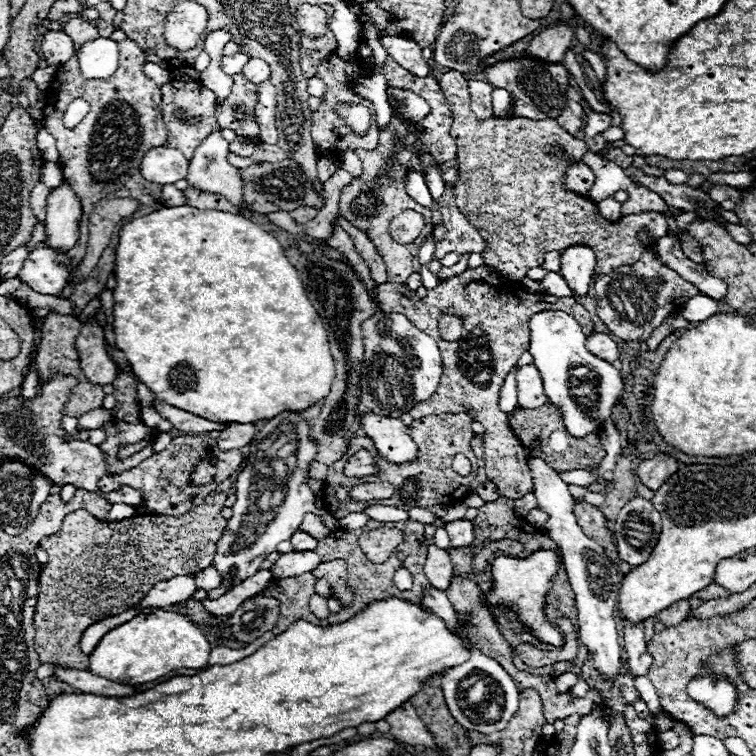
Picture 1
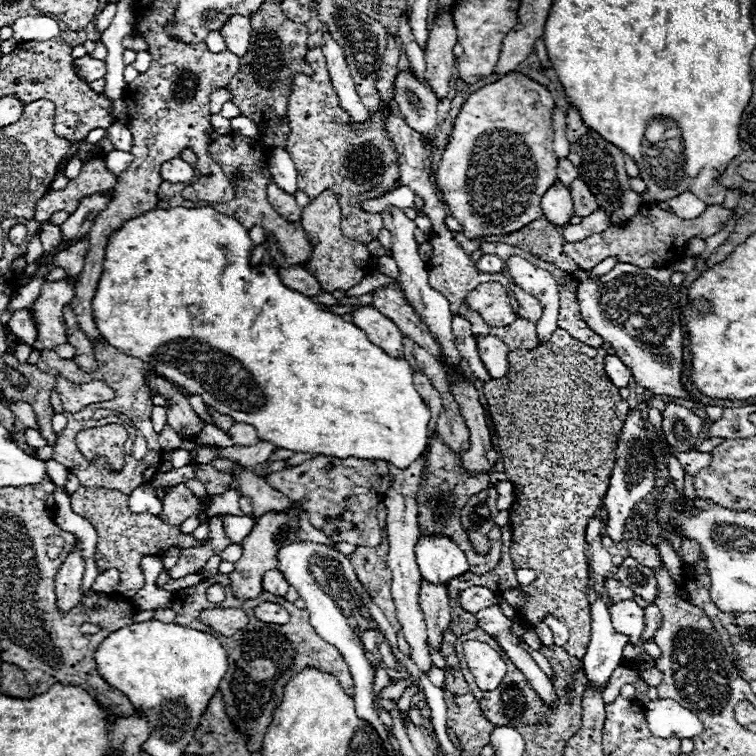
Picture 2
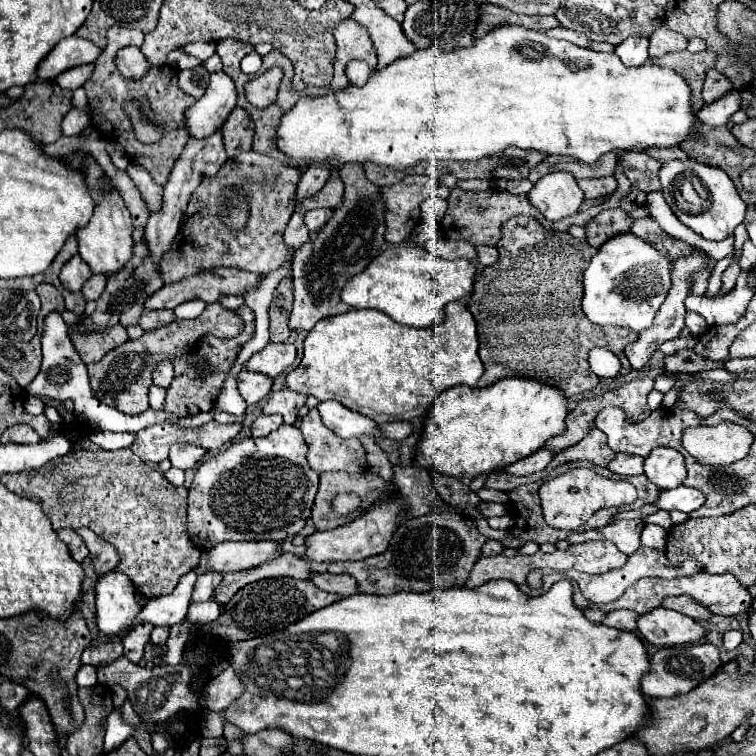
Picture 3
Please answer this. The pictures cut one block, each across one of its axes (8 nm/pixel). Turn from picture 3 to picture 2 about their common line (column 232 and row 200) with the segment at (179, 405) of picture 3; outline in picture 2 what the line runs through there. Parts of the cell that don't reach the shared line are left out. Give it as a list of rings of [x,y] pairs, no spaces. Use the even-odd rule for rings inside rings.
[[[310,48],[306,52],[306,62],[314,68],[314,76],[296,74],[294,88],[292,88],[292,94],[290,94],[290,100],[288,100],[290,136],[288,136],[288,146],[286,148],[288,148],[288,152],[290,152],[290,156],[292,156],[294,164],[296,164],[296,170],[298,170],[298,188],[302,192],[306,192],[306,196],[310,200],[316,198],[318,192],[332,190],[336,194],[336,198],[338,198],[340,208],[342,208],[342,232],[344,232],[344,236],[354,238],[354,240],[358,240],[362,244],[372,242],[372,240],[376,240],[378,232],[382,230],[382,216],[380,214],[366,214],[360,208],[360,204],[364,200],[368,200],[368,198],[382,196],[384,192],[390,192],[400,184],[394,146],[392,146],[390,138],[384,132],[380,116],[372,114],[368,122],[356,124],[356,128],[350,124],[350,118],[338,106],[338,96],[336,96],[336,92],[332,88],[322,50]]]

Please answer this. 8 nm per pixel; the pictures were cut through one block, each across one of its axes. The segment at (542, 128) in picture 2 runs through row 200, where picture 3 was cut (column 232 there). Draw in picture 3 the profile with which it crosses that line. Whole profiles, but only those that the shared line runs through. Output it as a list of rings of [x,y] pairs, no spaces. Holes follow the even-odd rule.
[[[282,424],[276,432],[264,438],[236,440],[230,448],[208,458],[194,474],[190,496],[188,496],[188,534],[200,550],[210,550],[226,540],[272,540],[282,542],[288,536],[302,532],[314,496],[318,492],[318,474],[308,466],[308,446],[302,432],[296,426]]]

